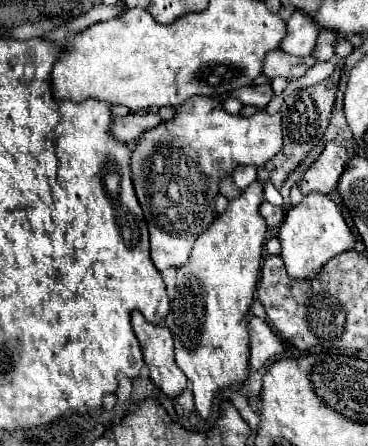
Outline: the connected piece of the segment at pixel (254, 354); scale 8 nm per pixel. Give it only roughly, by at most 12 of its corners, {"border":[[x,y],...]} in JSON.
{"border":[[249,318],[249,364],[259,370],[285,348],[265,320]]}

